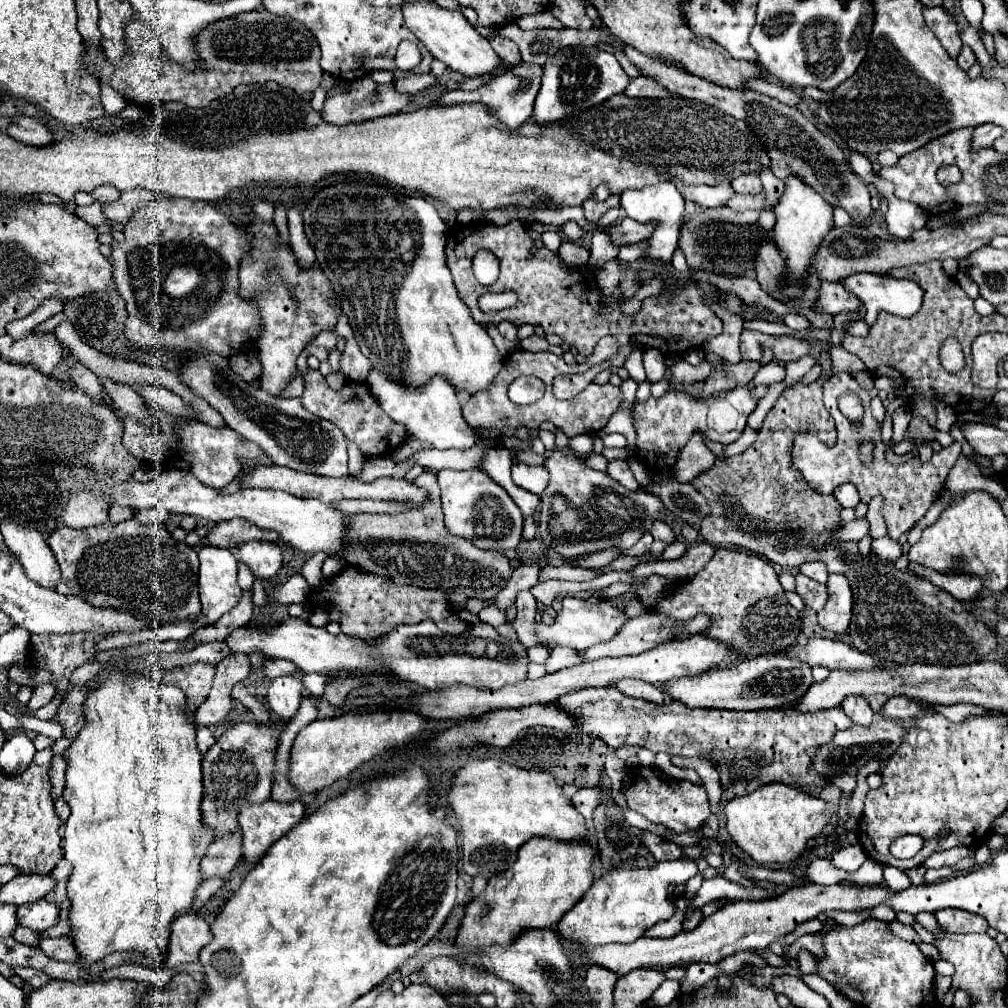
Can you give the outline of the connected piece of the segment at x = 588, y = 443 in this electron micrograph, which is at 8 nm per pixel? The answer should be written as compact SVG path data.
M576 436L576 438L568 440L568 448L576 454L582 454L582 456L592 452L592 444L594 444L592 436Z

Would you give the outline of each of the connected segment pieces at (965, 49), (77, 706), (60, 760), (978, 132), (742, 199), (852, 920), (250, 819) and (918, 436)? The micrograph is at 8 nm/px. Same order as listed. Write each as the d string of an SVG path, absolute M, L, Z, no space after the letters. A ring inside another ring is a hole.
M962 46L962 52L958 54L956 62L958 62L958 66L960 66L962 70L968 70L968 68L976 62L976 54L972 52L972 48L970 48L970 46Z
M74 686L58 708L54 722L58 722L64 728L64 738L74 738L80 732L80 726L84 726L82 704L88 696L88 690L88 686Z
M54 756L52 764L50 764L50 782L52 782L52 800L56 802L58 796L64 792L64 772L66 772L66 760L64 756Z
M984 124L980 128L974 128L974 134L972 134L972 152L992 146L992 142L996 138L1000 138L1002 134L1004 134L1004 130L996 128L994 124Z
M762 192L762 196L732 196L730 200L728 200L728 208L732 208L734 212L744 212L744 210L748 210L748 208L760 208L762 206L762 200L764 200L764 192Z
M826 912L828 916L832 916L832 918L836 918L840 924L844 924L844 926L854 926L854 924L860 924L860 922L864 922L864 920L868 920L870 916L864 916L864 914L854 914L854 912Z
M266 800L264 804L246 804L240 810L238 826L242 830L242 860L248 864L256 864L260 856L272 846L276 840L280 840L284 834L288 834L294 824L298 824L304 818L304 804L302 802L274 802Z
M914 416L912 422L910 422L910 426L908 426L908 434L914 436L916 442L918 442L918 440L926 440L926 442L934 440L934 434L936 434L936 432L938 432L938 430L932 428L932 426L930 426L924 418L920 418L920 416Z

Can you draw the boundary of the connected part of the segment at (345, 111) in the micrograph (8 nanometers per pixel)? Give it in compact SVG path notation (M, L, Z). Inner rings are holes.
M368 76L354 80L350 84L350 92L346 94L330 94L324 100L324 108L322 108L322 118L328 120L330 124L350 124L350 122L364 122L364 120L374 120L380 116L390 116L400 112L406 104L410 102L408 94L400 94L396 92L390 84L374 84Z

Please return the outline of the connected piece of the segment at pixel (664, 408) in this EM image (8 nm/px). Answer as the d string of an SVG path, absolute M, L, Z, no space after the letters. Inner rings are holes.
M738 386L718 396L694 398L680 390L666 390L660 398L648 398L642 404L632 406L632 420L636 428L637 456L649 472L669 471L676 464L682 448L694 432L704 434L706 440L720 442L724 446L736 442L746 426L746 418L756 408L756 398L750 386Z

